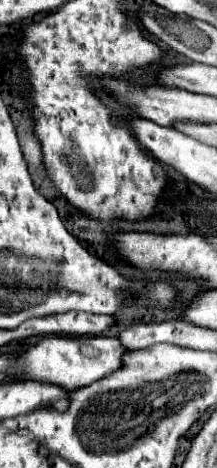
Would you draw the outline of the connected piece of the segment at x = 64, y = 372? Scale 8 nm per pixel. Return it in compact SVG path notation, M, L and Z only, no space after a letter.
M46 337L38 341L38 345L30 347L20 357L20 371L24 371L24 379L42 379L46 383L60 383L70 391L86 387L104 375L112 375L122 367L122 357L128 349L116 337L84 337L84 339L68 339L68 337Z

